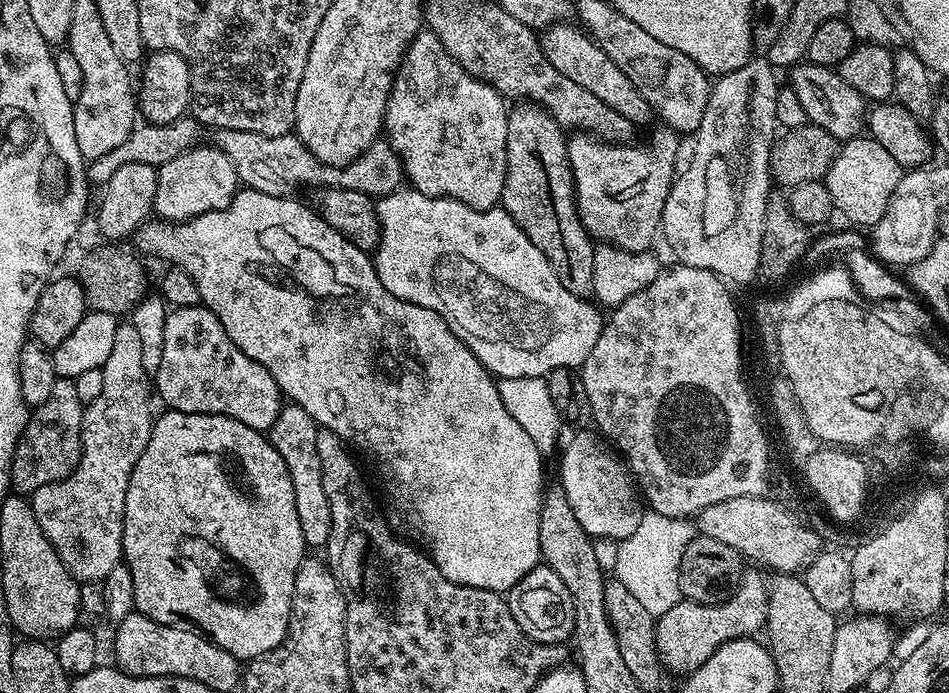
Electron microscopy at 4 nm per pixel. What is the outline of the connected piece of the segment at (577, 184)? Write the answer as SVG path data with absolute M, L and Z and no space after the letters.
M660 126L660 129L652 136L652 148L639 148L639 143L631 144L613 144L606 140L600 139L595 134L572 134L567 137L568 141L568 161L570 162L570 170L572 171L572 184L576 188L576 213L580 216L580 221L588 235L595 238L597 241L605 244L613 244L616 248L621 248L627 252L646 252L653 246L652 239L658 236L658 229L661 227L664 218L664 203L672 189L672 182L677 175L678 167L676 168L676 155L680 152L681 137L677 135L673 129L667 126Z

